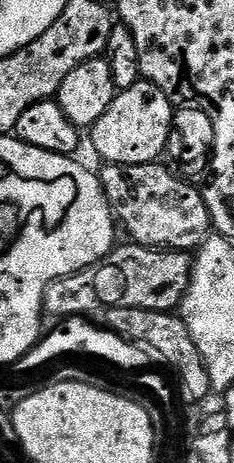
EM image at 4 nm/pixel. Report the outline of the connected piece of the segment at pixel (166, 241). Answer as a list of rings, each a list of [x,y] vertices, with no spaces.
[[[163,163],[104,164],[101,169],[98,175],[104,196],[135,243],[161,250],[196,250],[213,231],[203,191],[175,176]]]

